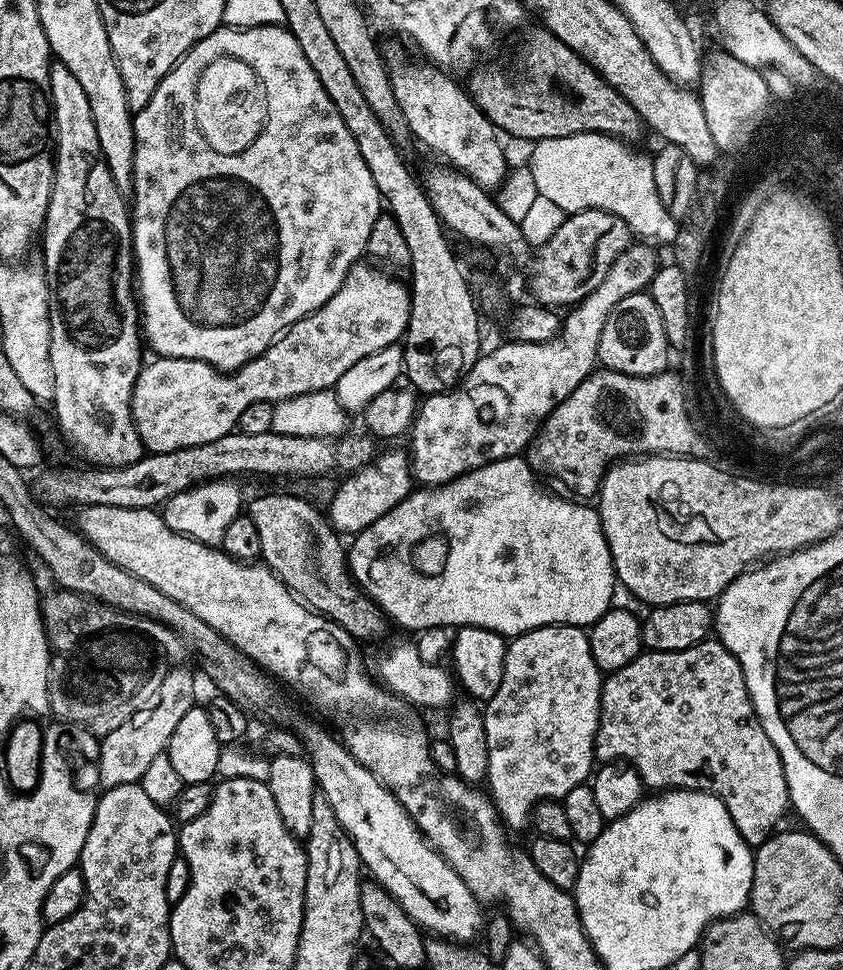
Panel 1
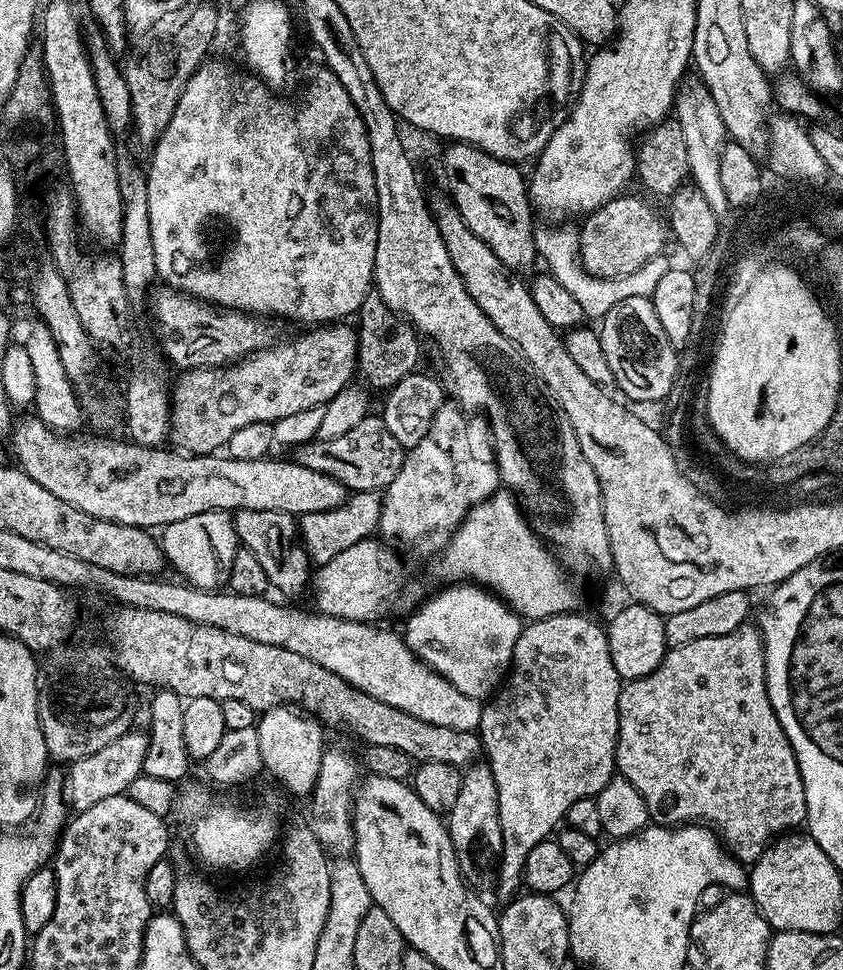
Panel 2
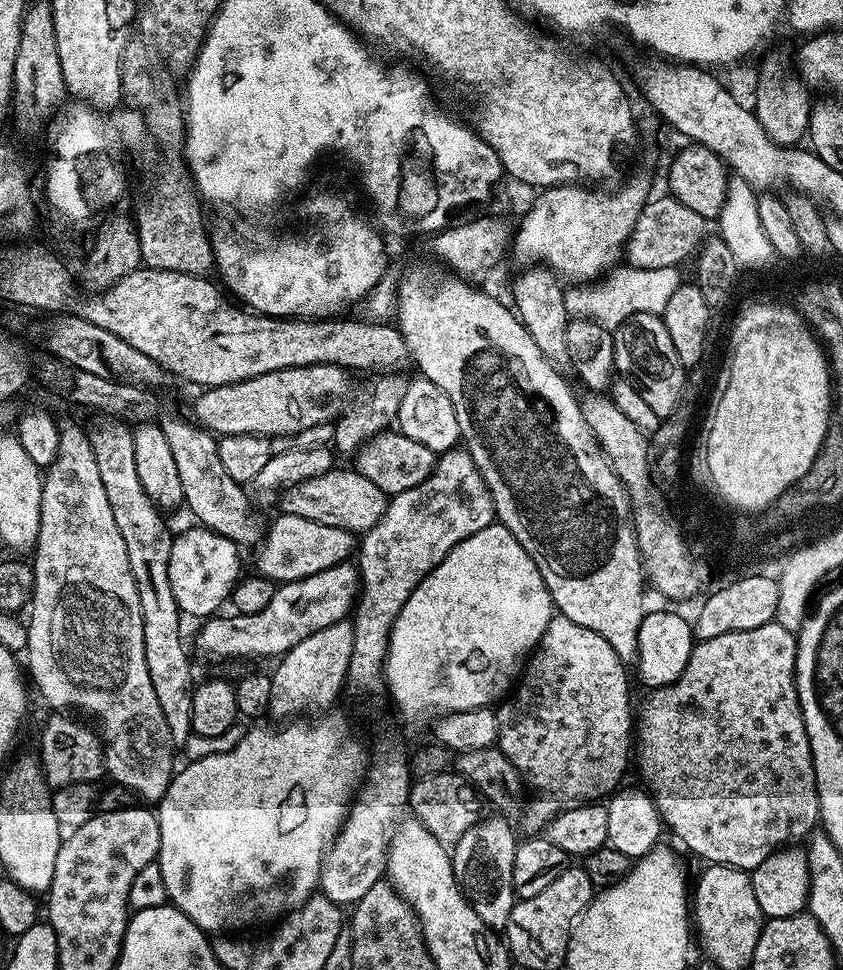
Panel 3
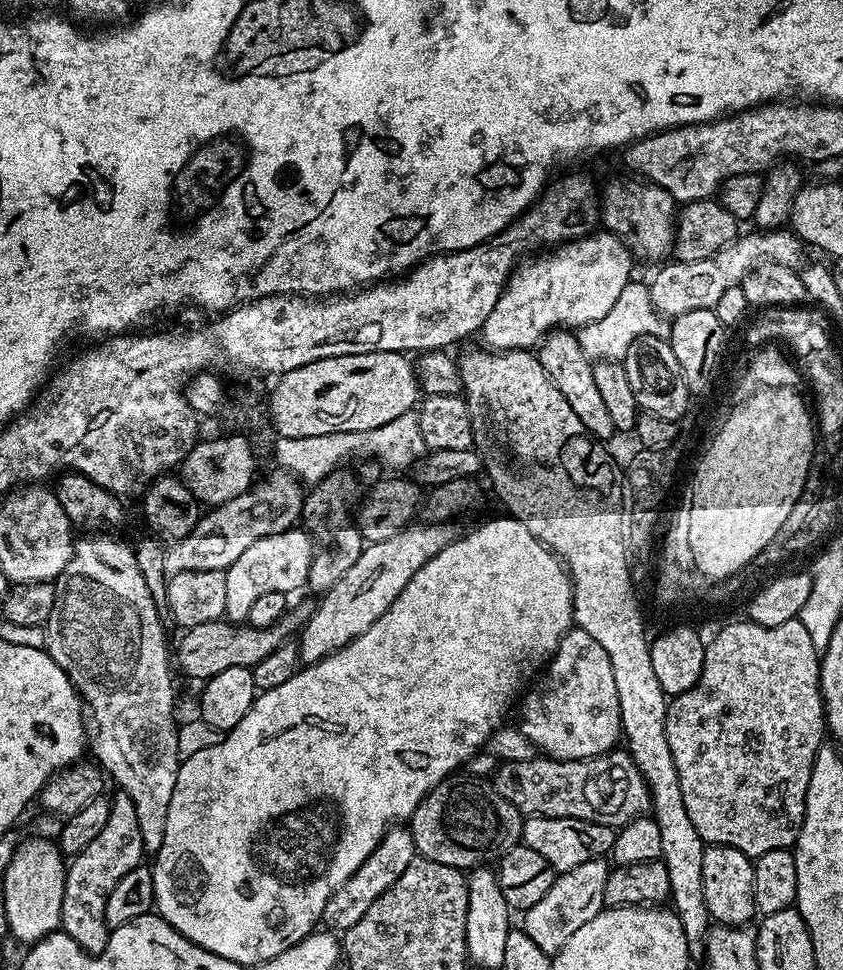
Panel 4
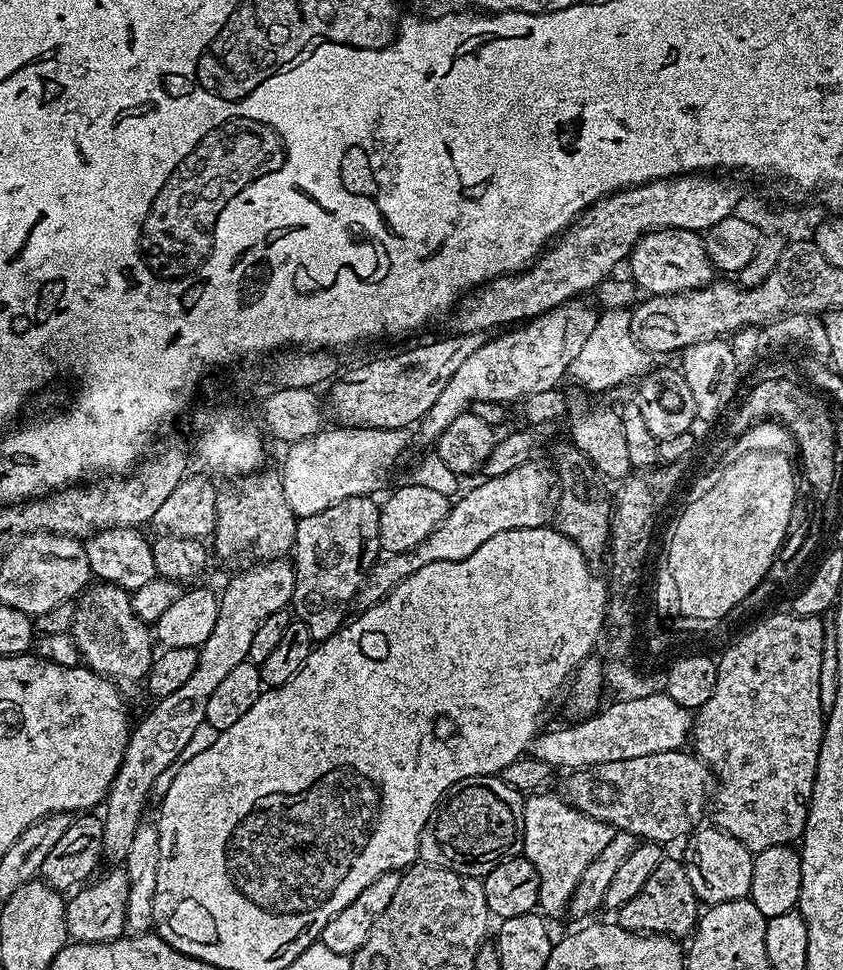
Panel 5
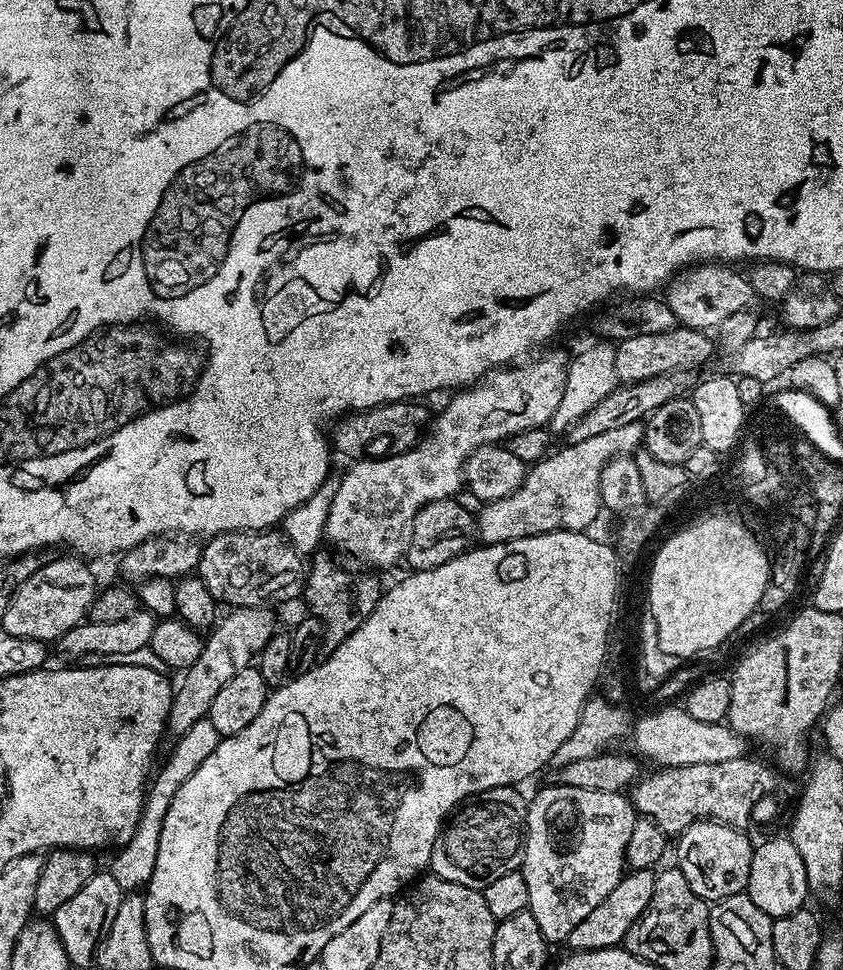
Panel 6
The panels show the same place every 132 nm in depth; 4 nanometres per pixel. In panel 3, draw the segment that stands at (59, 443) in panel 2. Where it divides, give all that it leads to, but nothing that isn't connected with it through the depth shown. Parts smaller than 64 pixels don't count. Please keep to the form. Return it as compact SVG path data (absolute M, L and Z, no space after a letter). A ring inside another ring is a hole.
M333 467L331 472L318 474L318 478L310 478L287 489L283 493L283 511L290 516L310 518L310 522L322 522L322 526L338 526L338 530L353 534L370 531L382 518L390 497L378 490L370 478L348 468Z

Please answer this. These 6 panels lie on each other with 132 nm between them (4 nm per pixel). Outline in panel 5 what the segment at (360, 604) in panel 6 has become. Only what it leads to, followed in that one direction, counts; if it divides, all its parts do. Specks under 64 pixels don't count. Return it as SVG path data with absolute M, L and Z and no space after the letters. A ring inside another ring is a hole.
M371 495L350 497L330 509L296 522L296 546L290 553L290 563L296 571L291 611L310 630L313 641L330 638L344 627L343 608L355 601L364 585L368 571L381 559L377 501Z

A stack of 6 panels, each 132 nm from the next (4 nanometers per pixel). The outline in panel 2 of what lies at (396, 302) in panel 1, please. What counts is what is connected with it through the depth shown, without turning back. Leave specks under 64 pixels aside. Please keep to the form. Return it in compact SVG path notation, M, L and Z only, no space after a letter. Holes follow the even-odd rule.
M333 322L323 326L304 330L301 336L293 340L277 342L261 352L251 352L243 360L222 368L190 368L179 373L176 389L170 392L172 405L172 431L170 440L177 449L188 454L212 454L227 445L230 434L250 426L254 422L275 424L289 414L298 414L298 410L310 410L327 406L338 394L353 383L352 375L358 372L356 363L355 327L347 328L347 323Z

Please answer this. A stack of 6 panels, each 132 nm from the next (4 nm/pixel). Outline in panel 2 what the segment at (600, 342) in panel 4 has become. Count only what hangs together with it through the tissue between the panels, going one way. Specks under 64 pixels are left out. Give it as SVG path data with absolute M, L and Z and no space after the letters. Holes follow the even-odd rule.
M540 225L533 231L535 238L535 248L537 257L548 266L547 271L556 281L561 282L562 286L581 306L584 315L587 319L596 320L603 319L610 310L618 304L625 301L626 298L632 297L651 297L654 289L658 286L659 279L672 266L671 260L668 260L667 255L661 254L654 259L646 262L644 266L638 270L620 276L618 279L600 279L597 276L590 275L584 267L581 266L579 254L579 229L573 225L552 226L556 228L546 228Z

